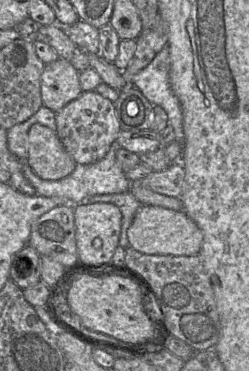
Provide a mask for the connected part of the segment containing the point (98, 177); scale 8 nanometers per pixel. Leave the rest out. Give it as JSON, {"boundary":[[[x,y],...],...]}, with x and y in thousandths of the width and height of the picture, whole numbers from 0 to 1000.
{"boundary":[[[458,380],[430,415],[402,434],[345,445],[305,442],[297,461],[277,474],[233,488],[161,482],[104,439],[92,439],[88,461],[100,480],[137,504],[145,526],[241,531],[265,536],[261,547],[301,555],[341,534],[414,523],[478,523],[522,512],[526,491],[502,474],[466,429],[466,412],[482,399],[482,388]]]}

